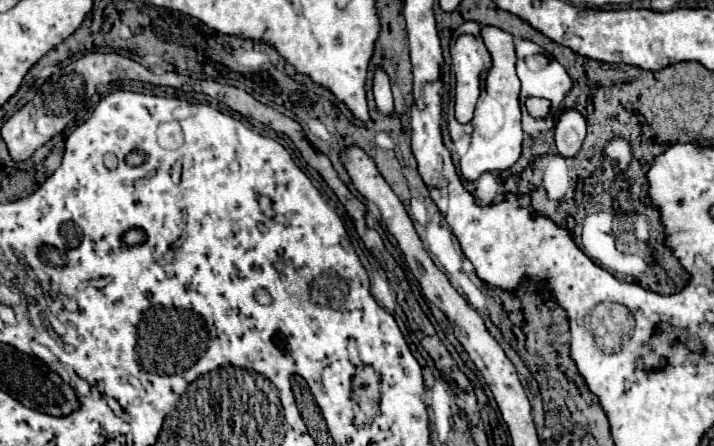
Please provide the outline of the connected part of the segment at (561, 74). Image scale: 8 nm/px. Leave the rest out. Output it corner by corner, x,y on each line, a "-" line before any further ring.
527,39
515,43
515,55
517,55
515,67
517,77
521,79
521,101
525,101
527,97
545,97
547,101
551,101
553,111
559,111
559,103
571,89
571,79
563,69
563,65
555,59
551,59
549,65
539,71
531,71
527,67
527,57
531,57
533,53
539,51
533,49
531,53
527,53

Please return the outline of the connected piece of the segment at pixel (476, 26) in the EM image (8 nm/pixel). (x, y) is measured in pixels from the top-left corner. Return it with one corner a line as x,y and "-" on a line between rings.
465,21
465,23
461,23
459,27
457,27
457,33
459,35
463,35
463,33
471,33
475,39
477,39
477,43
481,45
481,23
479,21

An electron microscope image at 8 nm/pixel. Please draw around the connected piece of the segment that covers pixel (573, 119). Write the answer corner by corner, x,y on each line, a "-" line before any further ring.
577,109
561,111
555,121
555,145
559,155
573,157
585,139
585,117

